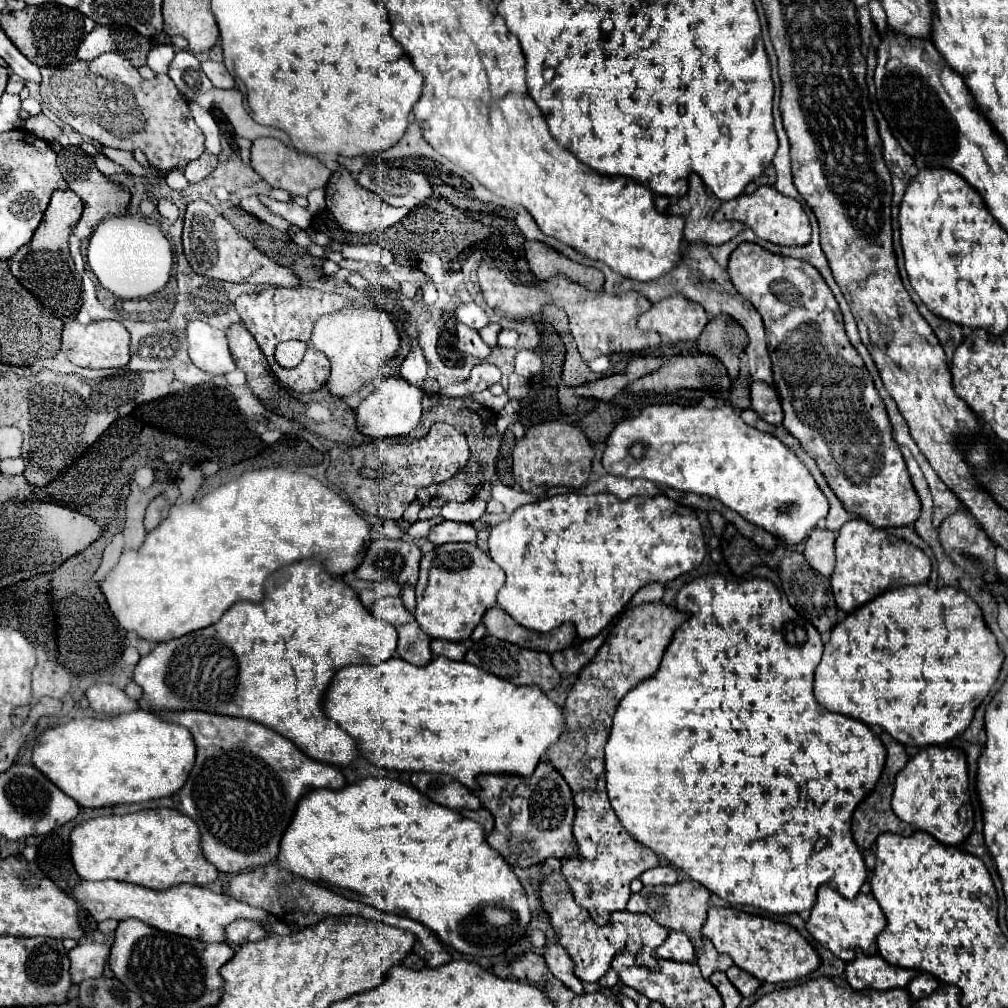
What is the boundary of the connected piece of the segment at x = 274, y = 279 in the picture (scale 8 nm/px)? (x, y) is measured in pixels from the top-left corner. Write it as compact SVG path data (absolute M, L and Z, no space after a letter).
M191 201L187 205L185 225L183 225L183 249L193 271L211 279L221 279L229 283L257 283L257 285L271 285L271 287L299 285L299 277L295 273L291 273L287 267L277 265L259 249L255 249L207 201Z

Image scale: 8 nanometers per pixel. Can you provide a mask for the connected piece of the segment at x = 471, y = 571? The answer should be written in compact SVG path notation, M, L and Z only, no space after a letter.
M445 543L421 559L421 573L415 585L417 609L415 619L433 639L467 641L481 623L487 609L495 605L495 595L505 583L505 571L473 543Z

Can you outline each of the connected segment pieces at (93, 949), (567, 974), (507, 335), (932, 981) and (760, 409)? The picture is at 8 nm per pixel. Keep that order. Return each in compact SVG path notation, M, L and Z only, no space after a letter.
M83 943L71 949L69 953L69 973L71 973L71 983L79 985L85 979L97 979L103 973L105 959L109 955L109 947L105 943Z
M559 943L547 945L543 951L543 959L545 959L549 971L555 975L555 979L559 979L563 985L567 985L573 993L577 993L577 995L583 993L583 985L573 973L573 961Z
M501 329L499 335L497 335L497 343L499 343L499 347L513 349L517 345L517 331L513 331L513 329Z
M921 973L921 975L913 977L913 981L909 981L909 985L907 985L907 991L915 1001L929 997L929 993L933 993L935 989L937 989L937 979L929 973Z
M763 381L751 383L751 409L771 425L779 425L783 421L783 409L777 391Z

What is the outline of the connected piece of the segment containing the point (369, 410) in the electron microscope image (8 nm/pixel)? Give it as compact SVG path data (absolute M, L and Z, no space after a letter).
M385 377L381 387L369 395L365 401L361 401L361 405L357 407L357 429L359 433L373 437L373 439L391 439L391 437L399 437L399 435L407 435L411 433L421 419L421 397L425 395L423 389L417 389L409 383L405 383L405 379L397 377Z

